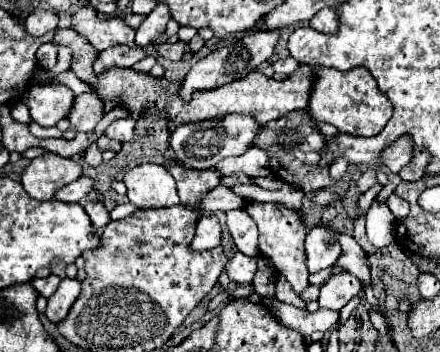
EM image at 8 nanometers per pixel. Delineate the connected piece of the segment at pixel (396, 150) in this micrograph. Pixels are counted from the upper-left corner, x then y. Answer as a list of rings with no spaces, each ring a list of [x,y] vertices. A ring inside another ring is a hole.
[[[400,137],[394,145],[390,145],[384,151],[384,165],[392,173],[400,173],[408,165],[410,157],[412,157],[412,141],[410,137]]]

